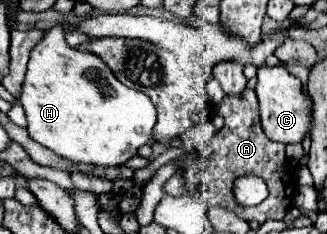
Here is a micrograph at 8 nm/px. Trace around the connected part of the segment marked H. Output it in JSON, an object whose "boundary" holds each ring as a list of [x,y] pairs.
{"boundary":[[[62,23],[48,29],[42,43],[32,49],[18,101],[26,111],[30,139],[70,161],[116,167],[124,165],[130,157],[134,157],[140,145],[154,143],[156,111],[150,97],[122,85],[98,55],[70,47],[64,39]]]}

